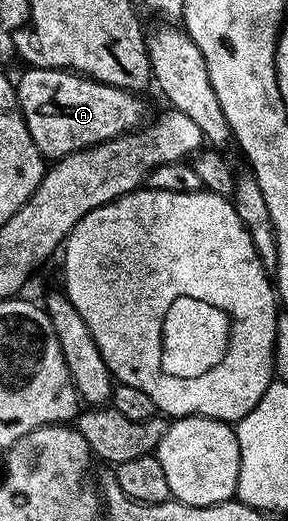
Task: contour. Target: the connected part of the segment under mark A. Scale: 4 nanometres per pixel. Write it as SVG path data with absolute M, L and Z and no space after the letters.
M35 69L25 70L22 78L17 78L18 106L24 115L24 123L28 127L28 135L32 135L32 143L47 159L57 159L64 155L72 155L81 149L90 149L93 145L104 143L108 139L116 139L121 133L132 133L147 120L146 105L137 92L129 89L117 89L102 81L94 81L69 69Z

